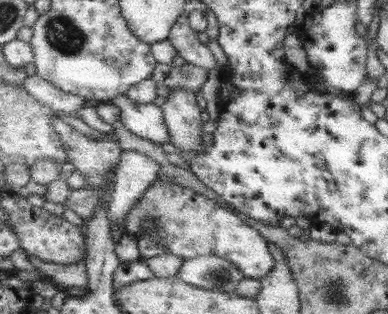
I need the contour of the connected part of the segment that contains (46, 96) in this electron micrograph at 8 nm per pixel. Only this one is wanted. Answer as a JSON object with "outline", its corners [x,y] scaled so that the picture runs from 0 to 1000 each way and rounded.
{"outline":[[[95,232],[75,242],[57,271],[131,354],[178,363],[191,376],[209,379],[209,354],[232,325],[204,303],[160,290],[137,261],[111,252]]]}

